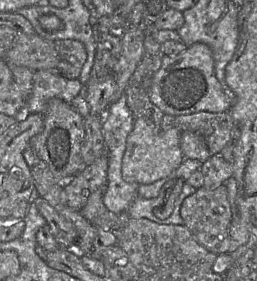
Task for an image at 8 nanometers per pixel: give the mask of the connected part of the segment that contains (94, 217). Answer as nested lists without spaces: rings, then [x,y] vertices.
[[[106,184],[91,193],[80,212],[94,226],[105,230],[114,230],[124,225],[130,218],[127,215],[117,215],[106,208],[103,202],[105,192]]]

